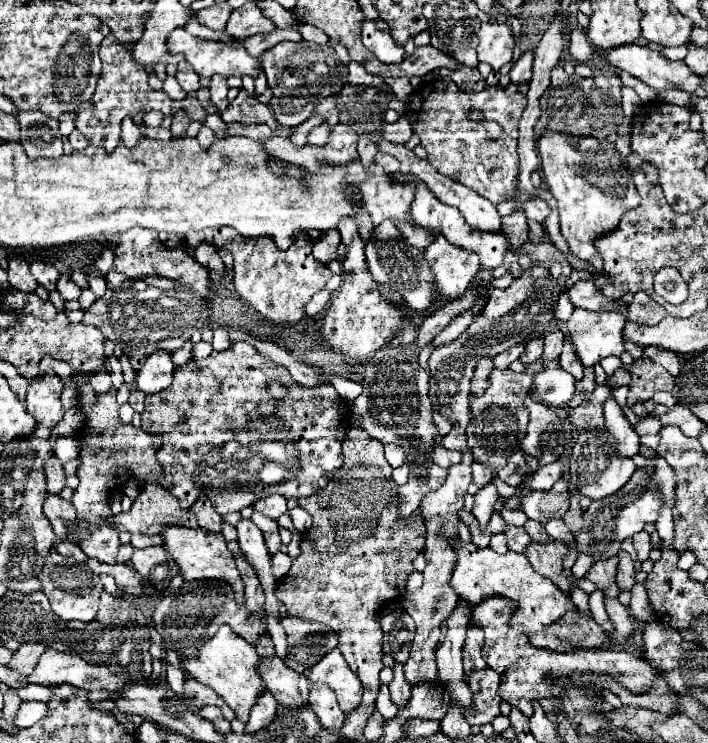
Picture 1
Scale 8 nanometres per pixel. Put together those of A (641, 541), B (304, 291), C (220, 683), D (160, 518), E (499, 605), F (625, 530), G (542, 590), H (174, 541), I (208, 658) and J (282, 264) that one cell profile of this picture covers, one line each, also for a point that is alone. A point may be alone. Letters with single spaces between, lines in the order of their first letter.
A
B J
C I
D
E
F
G
H

